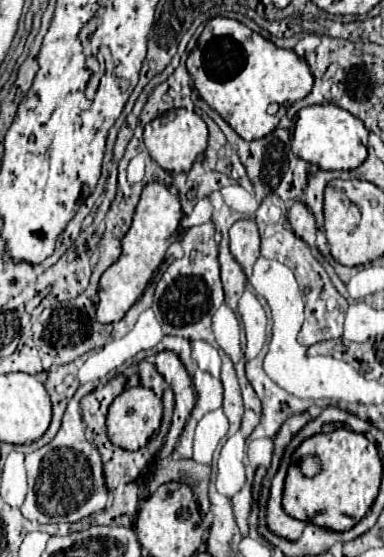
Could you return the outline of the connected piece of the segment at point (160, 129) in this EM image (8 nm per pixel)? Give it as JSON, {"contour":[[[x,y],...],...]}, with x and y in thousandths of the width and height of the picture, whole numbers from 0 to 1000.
{"contour":[[[482,194],[440,197],[435,205],[424,205],[424,212],[404,212],[388,223],[378,223],[372,251],[378,251],[378,266],[388,269],[388,280],[424,305],[435,305],[445,312],[466,312],[466,309],[487,309],[503,298],[508,284],[534,273],[534,266],[539,266],[539,223],[529,219],[529,212],[518,205],[492,201]]]}

